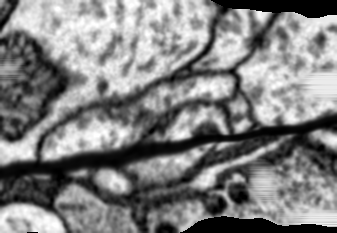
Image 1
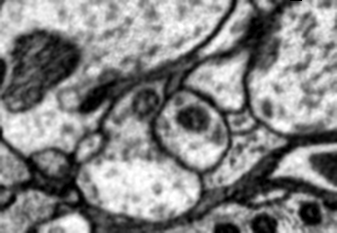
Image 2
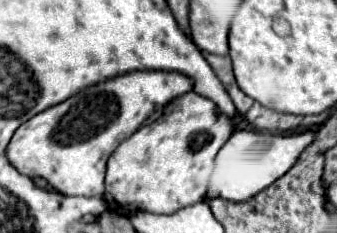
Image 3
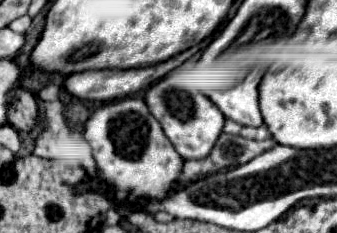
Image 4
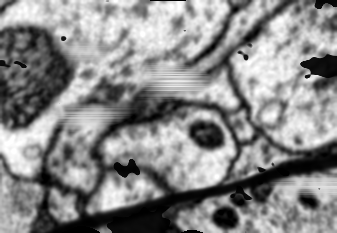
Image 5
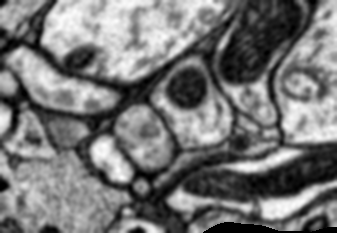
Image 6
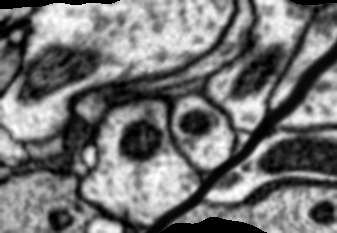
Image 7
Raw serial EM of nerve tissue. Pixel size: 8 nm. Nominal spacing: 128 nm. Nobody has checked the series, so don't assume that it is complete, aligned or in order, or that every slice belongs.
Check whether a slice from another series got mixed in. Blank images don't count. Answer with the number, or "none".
none

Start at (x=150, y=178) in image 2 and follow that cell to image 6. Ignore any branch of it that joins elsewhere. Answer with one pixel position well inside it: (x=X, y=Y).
(x=148, y=143)

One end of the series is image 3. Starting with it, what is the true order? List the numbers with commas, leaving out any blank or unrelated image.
3, 1, 5, 2, 7, 4, 6

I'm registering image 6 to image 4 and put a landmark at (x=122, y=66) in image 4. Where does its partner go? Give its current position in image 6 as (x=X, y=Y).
(x=113, y=73)

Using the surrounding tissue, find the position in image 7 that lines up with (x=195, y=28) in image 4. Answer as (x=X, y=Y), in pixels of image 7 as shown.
(x=203, y=36)

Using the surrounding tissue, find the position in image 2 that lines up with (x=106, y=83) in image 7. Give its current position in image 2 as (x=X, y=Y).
(x=99, y=76)

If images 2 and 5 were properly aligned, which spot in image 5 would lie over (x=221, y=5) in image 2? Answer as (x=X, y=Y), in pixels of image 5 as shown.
(x=223, y=12)

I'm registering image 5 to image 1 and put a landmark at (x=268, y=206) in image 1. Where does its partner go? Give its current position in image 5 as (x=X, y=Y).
(x=269, y=212)

